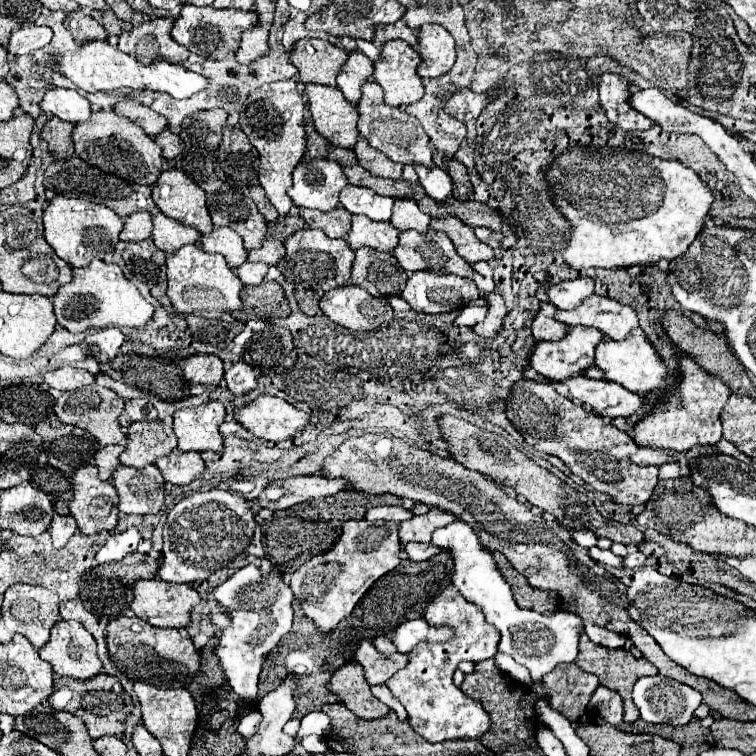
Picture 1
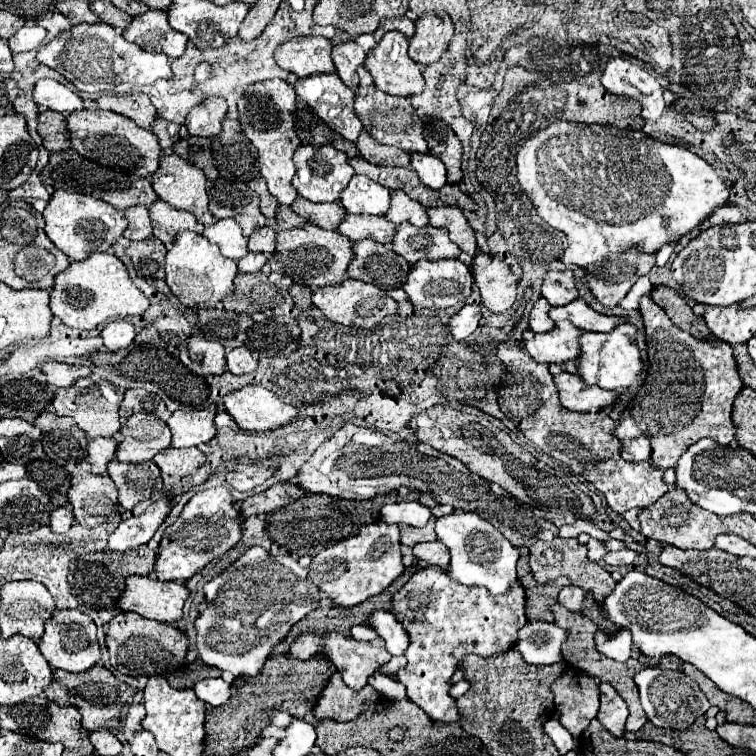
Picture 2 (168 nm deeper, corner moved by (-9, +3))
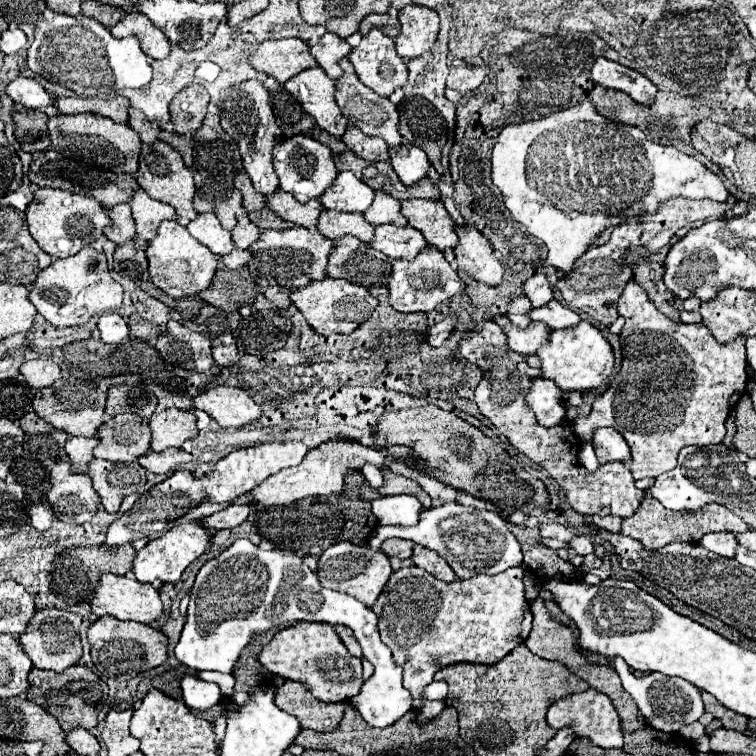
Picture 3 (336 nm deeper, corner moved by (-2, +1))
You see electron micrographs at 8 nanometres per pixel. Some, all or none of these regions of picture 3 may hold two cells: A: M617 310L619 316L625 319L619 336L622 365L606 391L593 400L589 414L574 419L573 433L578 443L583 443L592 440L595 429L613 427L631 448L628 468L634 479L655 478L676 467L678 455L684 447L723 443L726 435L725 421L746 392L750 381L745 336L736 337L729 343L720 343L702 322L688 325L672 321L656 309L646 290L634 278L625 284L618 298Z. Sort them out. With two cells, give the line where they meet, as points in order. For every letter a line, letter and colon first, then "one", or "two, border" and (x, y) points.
A: one

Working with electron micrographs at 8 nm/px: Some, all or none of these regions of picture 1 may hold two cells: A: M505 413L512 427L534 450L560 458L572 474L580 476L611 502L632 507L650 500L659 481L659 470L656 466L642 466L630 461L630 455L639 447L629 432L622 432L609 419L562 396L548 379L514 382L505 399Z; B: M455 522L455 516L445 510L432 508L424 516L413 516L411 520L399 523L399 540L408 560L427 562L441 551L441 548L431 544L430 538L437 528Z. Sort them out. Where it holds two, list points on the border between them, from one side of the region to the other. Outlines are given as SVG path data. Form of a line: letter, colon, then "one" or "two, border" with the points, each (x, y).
A: one
B: two, border (429, 543), (410, 541), (402, 546)

